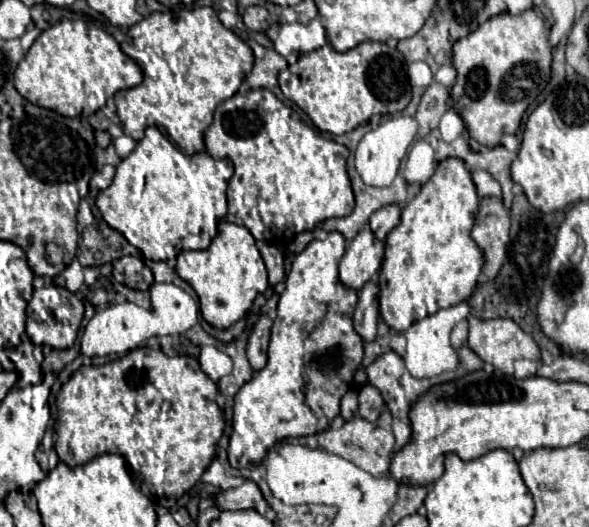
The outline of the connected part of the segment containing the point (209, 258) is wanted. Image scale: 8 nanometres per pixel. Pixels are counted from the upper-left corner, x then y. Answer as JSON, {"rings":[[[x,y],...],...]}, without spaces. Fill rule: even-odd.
{"rings":[[[226,220],[218,224],[218,236],[212,240],[208,250],[190,250],[178,254],[176,272],[198,294],[202,318],[218,330],[226,330],[238,322],[250,310],[254,298],[268,288],[268,272],[252,234],[244,226]]]}

